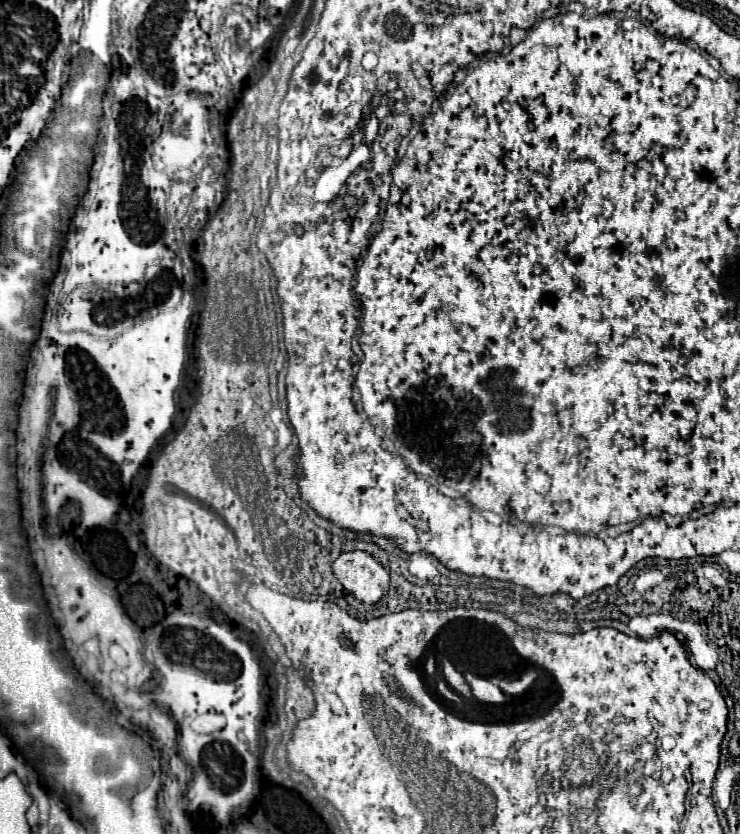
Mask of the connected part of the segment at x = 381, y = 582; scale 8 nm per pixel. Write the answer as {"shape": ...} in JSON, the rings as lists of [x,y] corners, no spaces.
{"shape":[[[342,552],[332,568],[340,584],[362,604],[376,604],[390,590],[386,568],[366,552]]]}

